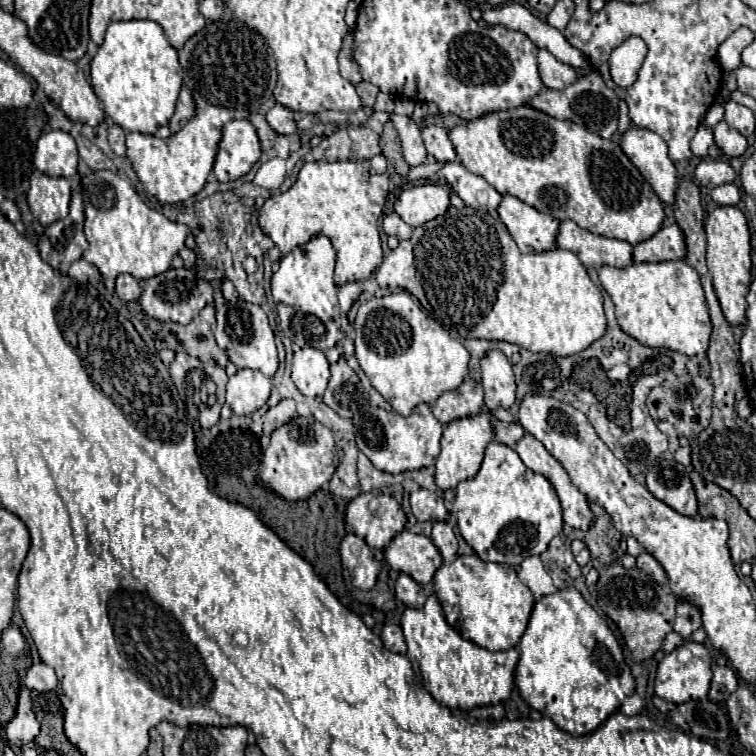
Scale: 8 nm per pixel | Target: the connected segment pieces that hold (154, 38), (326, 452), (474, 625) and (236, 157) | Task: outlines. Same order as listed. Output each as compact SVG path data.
M113 21L89 67L93 91L113 123L125 131L149 135L169 123L183 83L183 69L177 61L177 51L167 43L159 23Z
M295 417L283 427L275 429L269 447L263 449L259 477L265 487L273 489L289 501L307 499L317 489L325 487L337 469L337 453L333 431L313 417Z
M463 555L453 563L441 565L435 573L433 585L447 623L465 639L471 639L489 651L517 647L535 607L535 597L531 589L521 583L513 567L481 561L477 555Z
M229 121L215 157L213 173L219 181L235 181L251 171L261 157L261 145L251 121Z

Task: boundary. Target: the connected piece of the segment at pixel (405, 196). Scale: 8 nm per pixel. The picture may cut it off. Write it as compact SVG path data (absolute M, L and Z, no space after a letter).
M415 185L405 189L395 201L395 213L411 227L419 227L449 209L449 191L441 185Z

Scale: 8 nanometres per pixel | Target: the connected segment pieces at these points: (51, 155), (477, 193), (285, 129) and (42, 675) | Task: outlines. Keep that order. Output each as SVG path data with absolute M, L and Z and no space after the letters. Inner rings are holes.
M49 131L39 137L33 163L49 177L75 177L77 175L77 147L69 133Z
M445 163L439 169L439 179L443 179L453 193L457 193L465 205L477 209L477 207L487 207L489 211L497 209L501 195L479 175L469 173L461 163Z
M275 105L273 109L267 111L267 123L273 131L281 133L281 135L291 135L295 133L295 119L293 119L293 111L285 109L283 105Z
M37 663L27 671L25 685L35 691L53 691L57 687L57 675L49 665Z

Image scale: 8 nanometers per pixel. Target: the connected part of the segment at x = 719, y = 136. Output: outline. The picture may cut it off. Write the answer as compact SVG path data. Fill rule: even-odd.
M719 121L713 129L715 143L723 149L727 157L741 157L747 151L747 139L733 127L729 127L725 121Z

